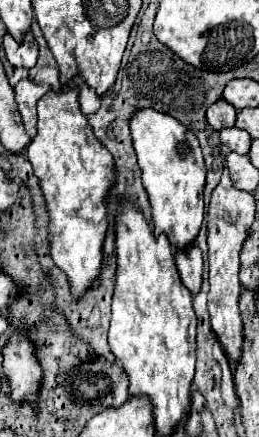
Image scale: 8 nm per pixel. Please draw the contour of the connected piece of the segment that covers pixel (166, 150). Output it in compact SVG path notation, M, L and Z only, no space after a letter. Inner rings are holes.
M136 109L136 113L130 117L130 135L132 135L136 155L138 155L138 165L142 169L142 183L144 183L144 189L146 189L146 193L150 197L150 205L152 205L154 233L168 235L174 249L184 249L184 247L192 245L200 231L202 217L204 217L202 191L204 191L204 177L206 177L204 157L202 157L202 149L200 149L196 135L188 127L184 127L180 121L168 117L166 113L160 113L156 109ZM182 141L186 141L190 145L188 155L178 155L176 147Z

